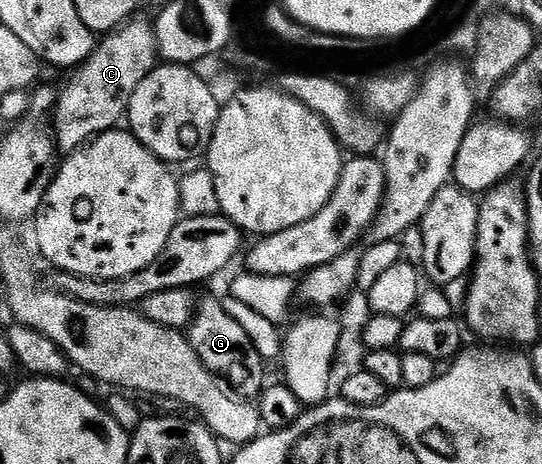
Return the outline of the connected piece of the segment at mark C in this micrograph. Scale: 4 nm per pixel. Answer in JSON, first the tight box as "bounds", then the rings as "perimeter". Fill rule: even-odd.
{"bounds":[56,17,158,152],"perimeter":[[[136,17],[98,44],[95,52],[77,70],[70,85],[63,91],[56,111],[57,144],[67,152],[87,144],[93,137],[115,128],[127,110],[128,100],[138,83],[158,63],[158,42],[153,24]],[[65,148],[65,149],[64,149]]]}

